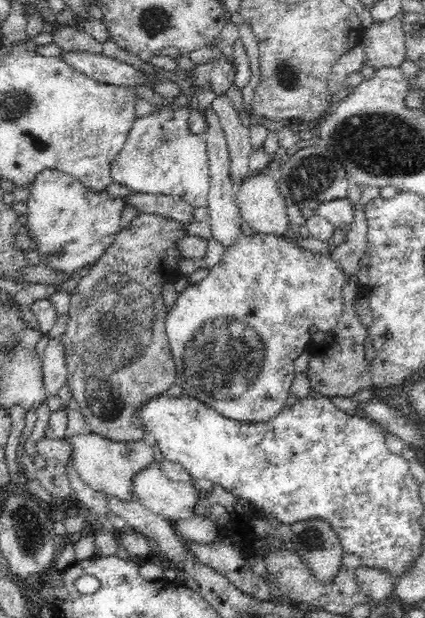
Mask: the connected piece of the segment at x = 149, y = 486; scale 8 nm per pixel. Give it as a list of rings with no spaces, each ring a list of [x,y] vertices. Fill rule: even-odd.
[[[153,446],[152,452],[155,462],[151,462],[151,466],[147,466],[145,470],[139,470],[139,474],[135,474],[135,478],[133,478],[131,490],[135,493],[135,498],[153,514],[158,514],[172,522],[187,520],[187,518],[195,516],[195,506],[199,502],[200,488],[193,483],[173,482],[167,478],[160,469],[160,462],[163,460],[161,450]]]

